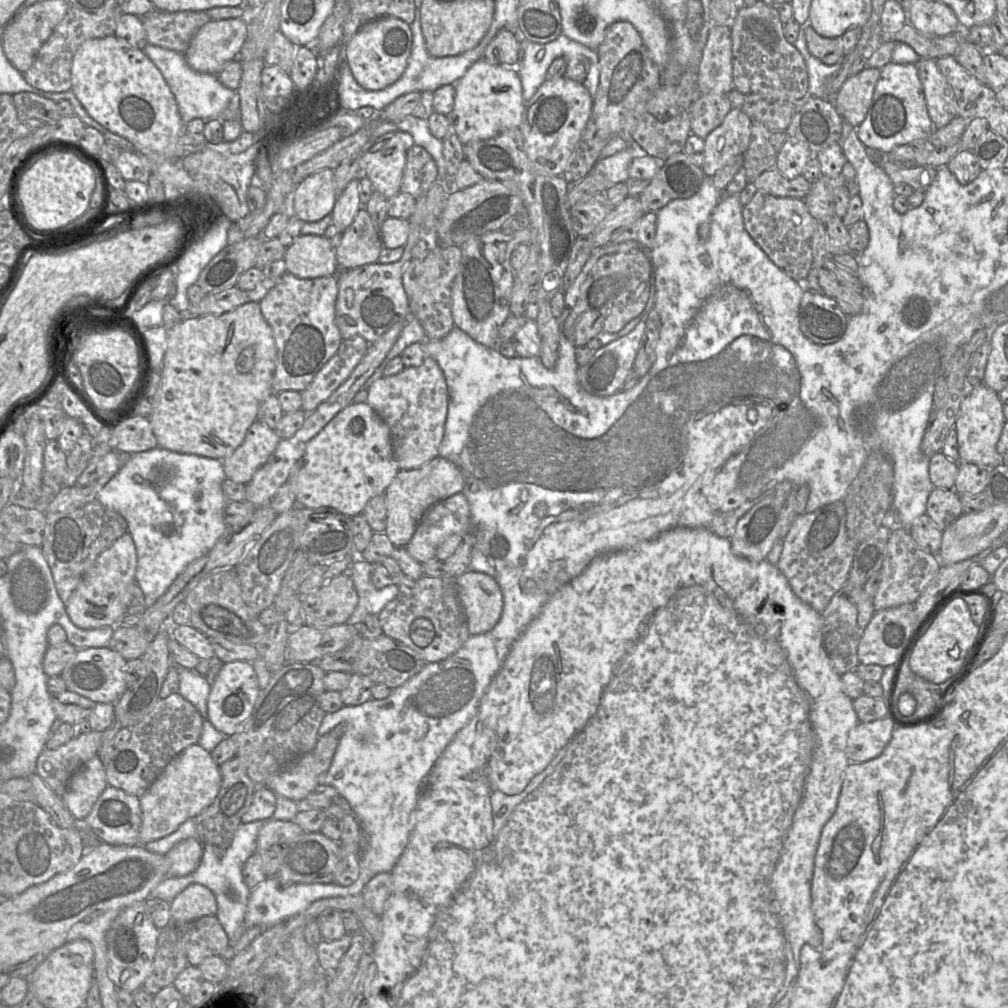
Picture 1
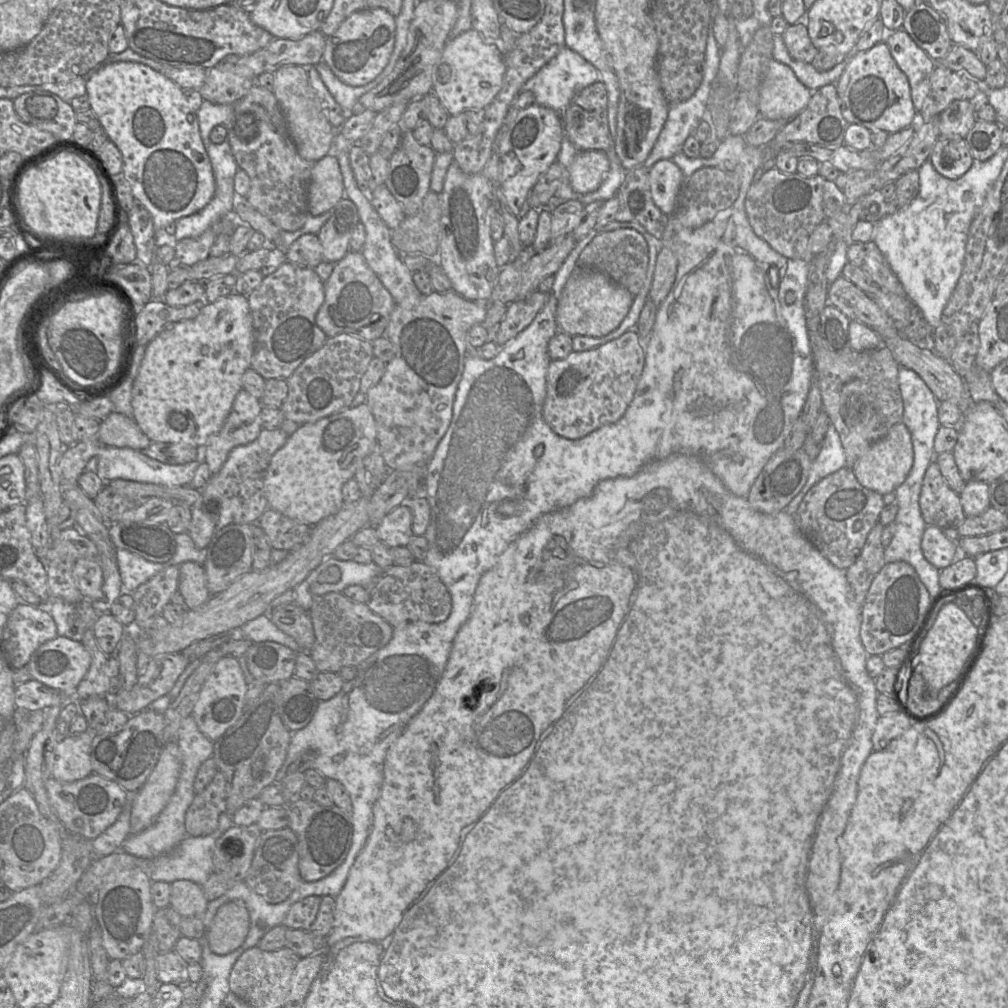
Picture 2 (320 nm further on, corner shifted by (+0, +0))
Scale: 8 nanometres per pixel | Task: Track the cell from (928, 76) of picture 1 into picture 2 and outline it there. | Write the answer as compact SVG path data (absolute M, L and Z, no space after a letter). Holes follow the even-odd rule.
M903 29L886 33L884 41L898 67L905 73L911 88L911 98L917 113L930 91L930 78L937 65Z

